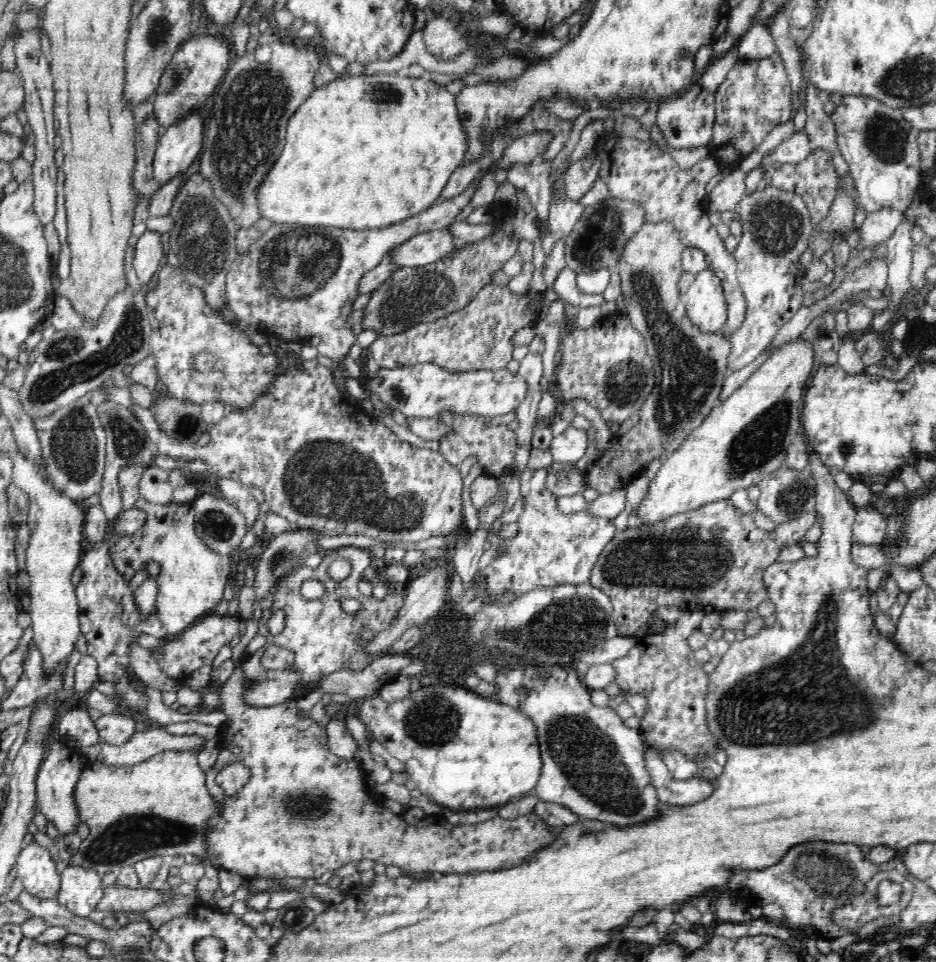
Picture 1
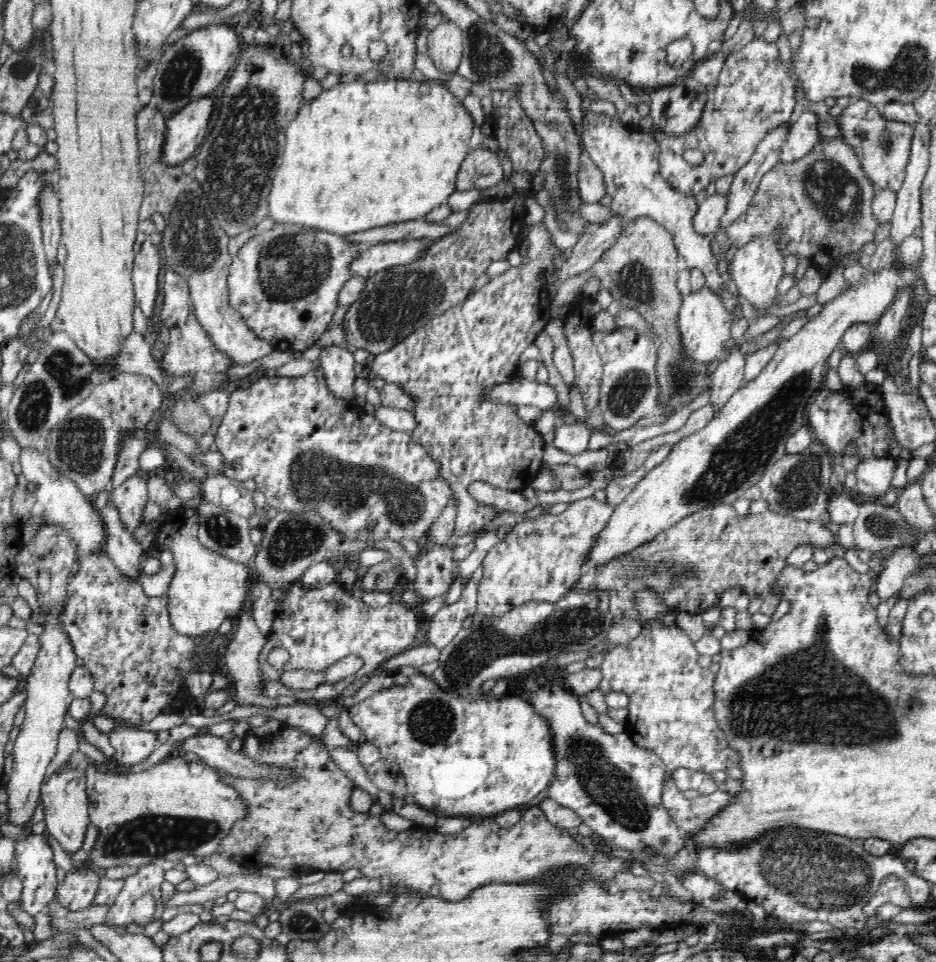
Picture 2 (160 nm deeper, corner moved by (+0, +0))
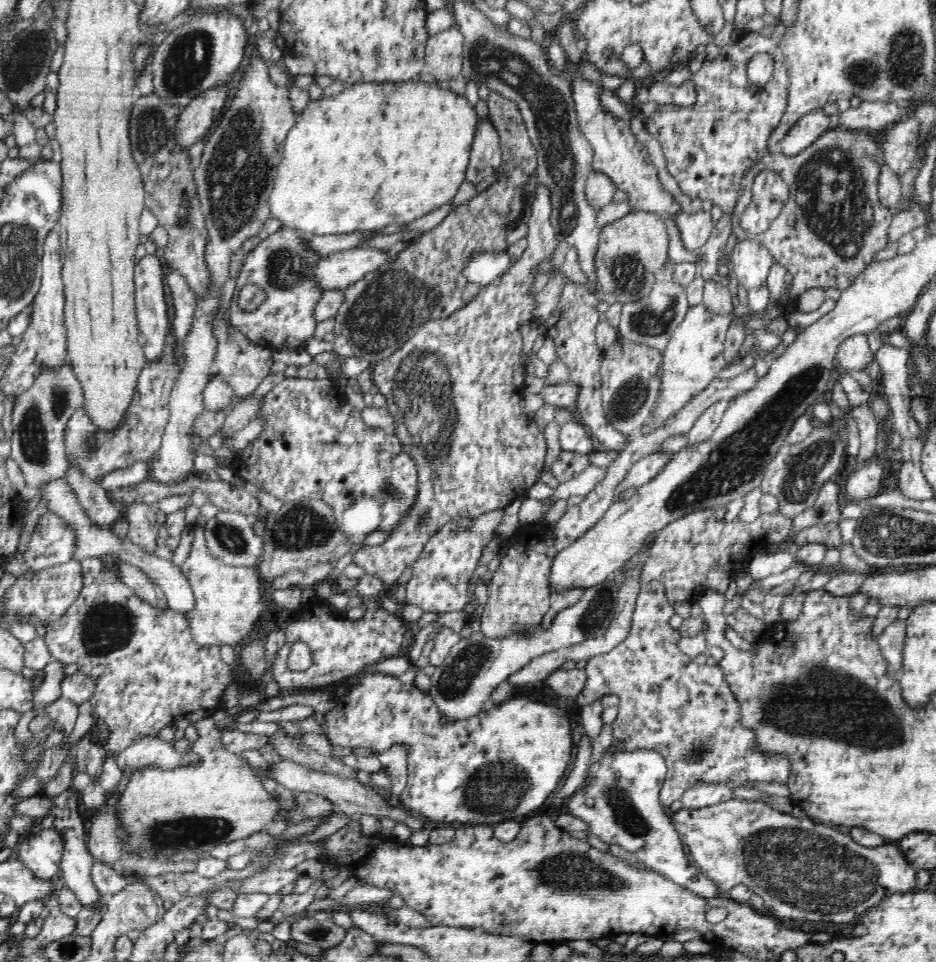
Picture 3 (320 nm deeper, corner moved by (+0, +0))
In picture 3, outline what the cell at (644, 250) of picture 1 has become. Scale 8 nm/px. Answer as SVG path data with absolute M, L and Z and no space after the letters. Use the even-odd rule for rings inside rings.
M633 211L602 229L594 256L597 283L604 292L615 294L622 304L640 300L651 293L656 270L671 261L668 252L669 233L665 221L650 212Z

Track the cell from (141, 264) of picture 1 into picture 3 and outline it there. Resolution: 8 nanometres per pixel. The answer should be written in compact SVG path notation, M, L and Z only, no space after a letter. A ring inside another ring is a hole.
M159 253L153 256L144 256L135 267L135 309L138 319L139 332L146 336L143 350L147 364L160 360L165 348L166 336L170 330L169 305L164 296L164 278L162 278L162 262L158 259Z

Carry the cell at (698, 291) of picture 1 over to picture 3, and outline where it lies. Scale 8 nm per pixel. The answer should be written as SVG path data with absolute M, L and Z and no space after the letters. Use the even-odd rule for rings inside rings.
M704 303L689 307L684 320L674 329L670 342L663 351L663 373L660 379L659 393L650 418L637 432L648 434L666 424L670 416L684 408L696 394L700 394L714 379L716 372L726 367L724 357L726 334L731 325L731 317L712 312Z

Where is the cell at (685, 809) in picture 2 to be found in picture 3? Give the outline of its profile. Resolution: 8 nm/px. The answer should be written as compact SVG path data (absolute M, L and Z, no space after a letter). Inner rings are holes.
M730 799L710 806L704 806L701 809L681 808L670 816L678 835L680 835L683 846L686 848L687 858L698 870L704 873L721 891L728 893L736 884L745 884L752 891L752 894L762 896L763 905L770 910L770 914L779 920L826 920L834 924L848 924L848 922L857 922L858 917L866 912L870 907L876 906L882 902L883 898L894 894L894 892L910 892L916 889L916 873L918 869L914 868L894 845L880 845L877 847L867 847L852 840L852 837L838 832L836 828L830 828L830 825L815 823L809 819L793 818L788 814L783 814L776 809L772 809L768 803L762 800L744 801L741 799Z

